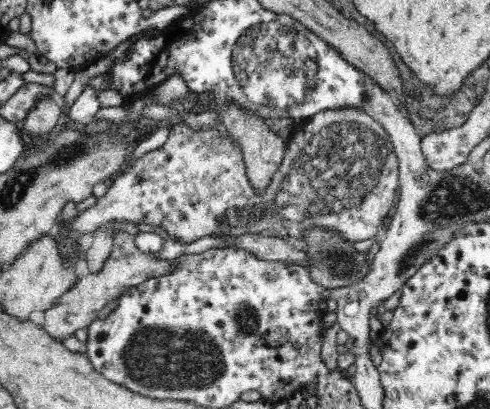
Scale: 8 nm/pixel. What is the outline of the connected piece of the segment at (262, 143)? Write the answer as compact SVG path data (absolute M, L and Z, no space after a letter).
M230 107L222 109L219 113L221 120L227 128L228 136L241 149L242 159L246 165L246 177L254 189L254 193L263 195L271 183L275 172L280 168L285 155L285 144L280 139L280 134L273 134L266 125L268 120L260 119L256 113Z

